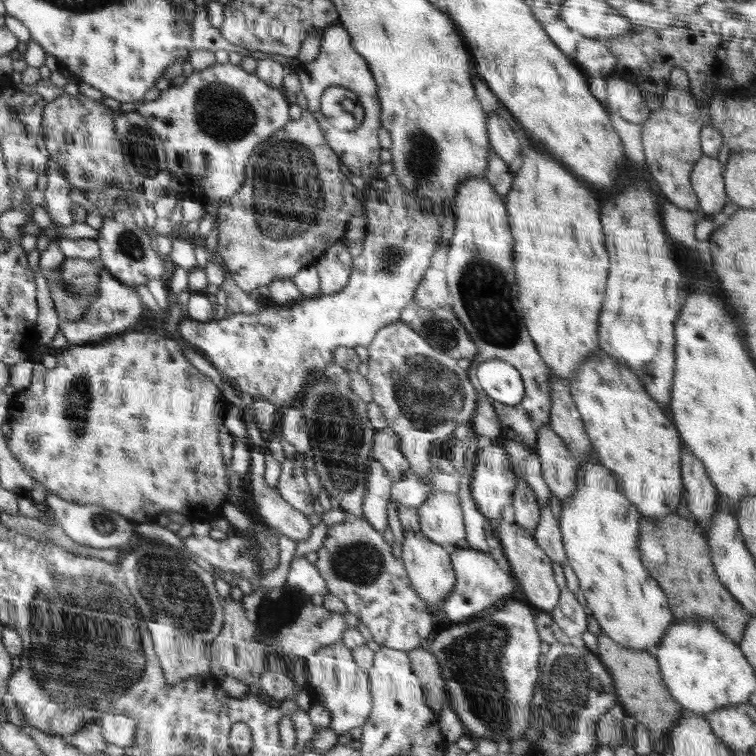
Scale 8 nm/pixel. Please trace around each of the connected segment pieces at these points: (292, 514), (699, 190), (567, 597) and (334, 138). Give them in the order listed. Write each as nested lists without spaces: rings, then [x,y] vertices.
[[[258,450],[250,452],[252,465],[250,465],[250,478],[252,478],[252,491],[249,494],[253,499],[253,506],[261,520],[273,529],[278,536],[286,536],[290,540],[306,541],[312,531],[312,524],[308,517],[286,502],[276,488],[266,485],[264,474],[264,458]]]
[[[703,154],[693,166],[691,185],[695,190],[702,214],[721,218],[721,210],[728,196],[725,194],[725,180],[720,161]]]
[[[562,589],[559,596],[561,603],[555,616],[555,624],[570,638],[580,637],[587,630],[589,610],[579,595],[569,589]]]
[[[338,23],[326,28],[321,33],[319,56],[312,62],[301,63],[295,72],[307,98],[307,109],[318,121],[339,161],[366,181],[379,178],[381,104],[377,84],[368,64],[354,51],[348,31]]]

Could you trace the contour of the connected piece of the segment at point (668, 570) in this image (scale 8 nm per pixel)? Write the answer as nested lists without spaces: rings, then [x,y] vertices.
[[[677,512],[665,517],[641,515],[639,521],[638,548],[642,564],[664,591],[674,618],[678,621],[710,621],[726,638],[738,644],[752,614],[725,589],[717,577],[703,529]]]

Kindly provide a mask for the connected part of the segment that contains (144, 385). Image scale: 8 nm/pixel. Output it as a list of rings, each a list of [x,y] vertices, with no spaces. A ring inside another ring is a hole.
[[[124,332],[114,340],[89,342],[82,345],[69,345],[66,349],[55,353],[56,366],[46,368],[42,363],[33,365],[33,375],[30,386],[16,391],[11,397],[12,415],[8,423],[12,432],[6,438],[6,446],[12,453],[12,458],[21,466],[22,470],[32,476],[34,480],[42,484],[50,492],[57,494],[64,500],[78,504],[97,504],[121,514],[124,518],[136,524],[156,523],[162,514],[179,512],[189,516],[193,521],[212,521],[223,514],[223,506],[228,502],[225,463],[222,458],[222,451],[219,446],[218,433],[225,420],[225,401],[220,389],[212,383],[210,378],[202,373],[202,386],[194,386],[194,370],[192,365],[180,350],[180,358],[172,358],[168,354],[164,340],[150,332]],[[120,364],[126,366],[126,370],[120,370]]]

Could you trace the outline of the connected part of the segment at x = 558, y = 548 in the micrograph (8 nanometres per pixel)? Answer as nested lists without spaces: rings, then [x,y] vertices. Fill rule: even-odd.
[[[550,508],[540,509],[541,513],[535,528],[536,532],[534,532],[535,542],[551,560],[558,562],[560,565],[566,564],[567,558],[563,548],[559,522],[556,521],[556,517],[550,511]]]

